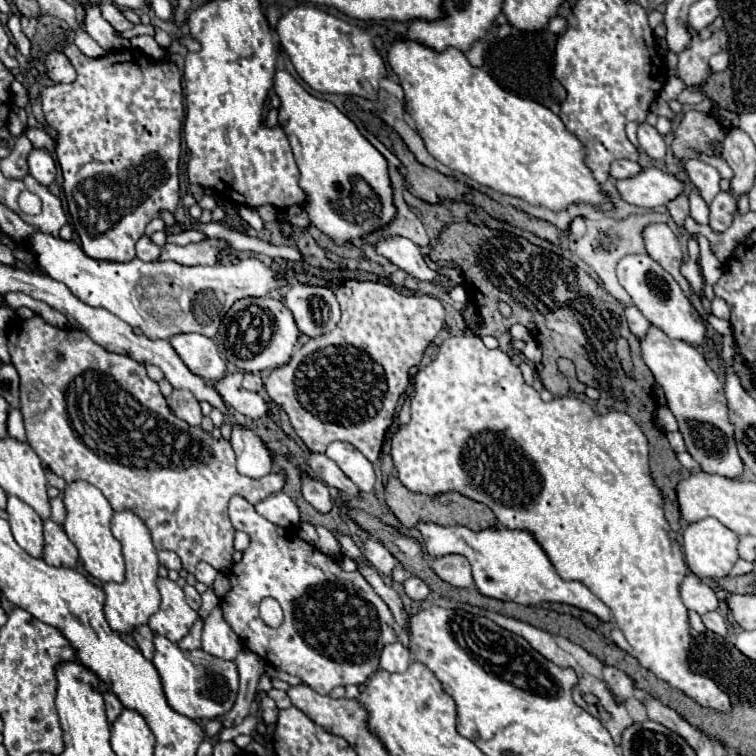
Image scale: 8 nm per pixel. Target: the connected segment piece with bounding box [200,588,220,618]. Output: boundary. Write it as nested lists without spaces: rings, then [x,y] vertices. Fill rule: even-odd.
[[[208,588],[208,590],[202,594],[202,606],[200,606],[200,616],[202,616],[202,618],[206,618],[208,612],[210,612],[214,606],[220,604],[220,600],[214,596],[212,588]],[[208,590],[210,590],[210,592],[208,592]]]

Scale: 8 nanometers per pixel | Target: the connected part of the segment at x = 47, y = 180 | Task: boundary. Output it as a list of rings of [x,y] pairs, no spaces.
[[[34,148],[28,156],[28,168],[30,174],[40,182],[50,186],[54,182],[56,176],[56,162],[52,158],[52,154],[46,148]]]

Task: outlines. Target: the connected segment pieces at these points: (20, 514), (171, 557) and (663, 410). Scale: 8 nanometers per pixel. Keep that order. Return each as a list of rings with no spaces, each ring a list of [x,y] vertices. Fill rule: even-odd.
[[[8,496],[8,522],[14,540],[34,558],[42,558],[42,518],[20,498]]]
[[[162,550],[158,552],[158,558],[160,558],[160,564],[164,564],[168,570],[180,570],[180,558],[174,554],[174,552],[168,552],[168,550]]]
[[[660,406],[660,408],[656,410],[656,420],[658,420],[660,428],[666,430],[666,432],[670,432],[670,430],[678,430],[678,422],[676,422],[674,414],[668,410],[668,406]]]

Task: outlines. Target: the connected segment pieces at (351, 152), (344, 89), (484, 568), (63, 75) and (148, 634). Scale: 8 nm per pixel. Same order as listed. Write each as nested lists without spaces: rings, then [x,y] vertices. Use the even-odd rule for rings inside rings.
[[[276,70],[274,90],[280,98],[278,124],[286,132],[296,164],[300,168],[300,188],[306,194],[304,208],[310,216],[310,222],[338,244],[346,240],[360,240],[362,234],[388,224],[394,216],[394,206],[384,156],[358,132],[356,124],[350,118],[346,118],[332,102],[308,94],[286,70]]]
[[[298,6],[278,20],[276,32],[298,76],[310,88],[328,94],[356,94],[368,100],[376,98],[378,80],[386,74],[386,68],[382,56],[372,44],[372,38],[378,34],[384,36],[384,28],[360,30],[318,8]]]
[[[418,522],[418,530],[424,538],[430,556],[438,558],[446,552],[464,554],[472,564],[472,578],[480,594],[508,600],[516,604],[540,604],[540,602],[564,602],[576,608],[596,614],[602,622],[610,620],[610,610],[600,602],[582,582],[562,580],[534,534],[528,530],[510,530],[504,526],[484,528],[474,532],[466,526],[440,526],[430,522]]]
[[[56,50],[44,58],[44,66],[48,72],[48,78],[54,84],[72,84],[76,80],[76,68],[72,62],[66,58],[64,52]]]
[[[142,624],[142,626],[136,626],[136,628],[134,628],[134,632],[132,632],[132,638],[134,638],[134,642],[138,644],[140,652],[144,654],[144,658],[152,660],[152,656],[154,656],[154,642],[152,642],[152,630],[150,630],[150,628],[146,626],[146,624]]]

